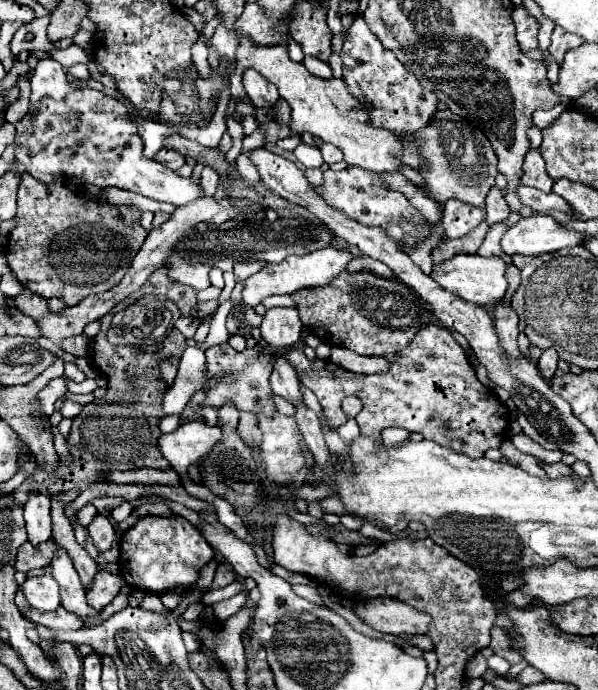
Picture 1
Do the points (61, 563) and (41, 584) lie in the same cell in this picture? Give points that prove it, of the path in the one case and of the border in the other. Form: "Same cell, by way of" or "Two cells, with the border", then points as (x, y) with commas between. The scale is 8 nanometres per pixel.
Two cells, with the border (48, 570), (51, 572), (52, 577), (54, 577), (54, 579), (57, 581), (57, 584), (59, 585), (61, 606)

